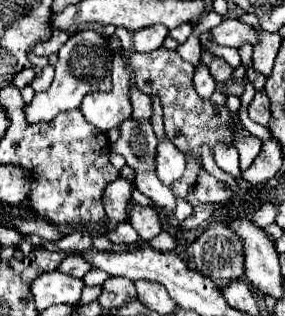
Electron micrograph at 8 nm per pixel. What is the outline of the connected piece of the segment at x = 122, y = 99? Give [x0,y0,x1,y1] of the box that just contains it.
[80,53,132,131]

